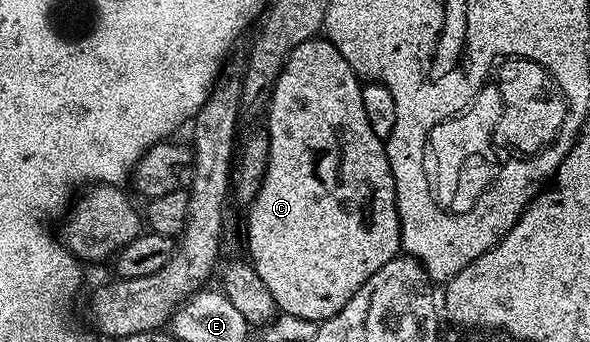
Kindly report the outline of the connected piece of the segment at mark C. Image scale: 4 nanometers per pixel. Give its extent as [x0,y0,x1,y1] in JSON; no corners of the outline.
[247,38,402,325]

